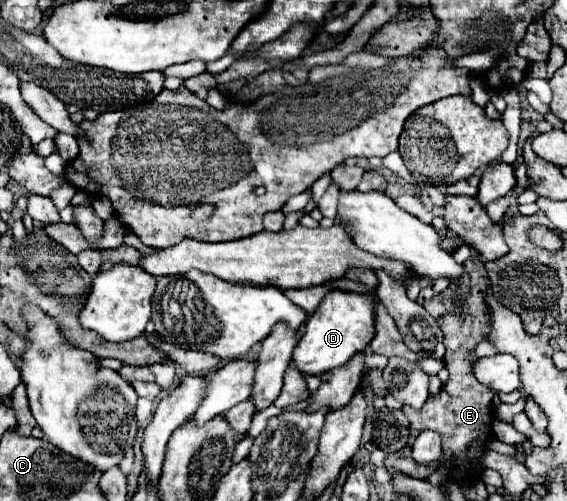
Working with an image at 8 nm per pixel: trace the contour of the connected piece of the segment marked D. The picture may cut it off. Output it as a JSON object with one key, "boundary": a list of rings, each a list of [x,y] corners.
{"boundary":[[[331,288],[305,324],[305,334],[293,352],[295,366],[303,374],[321,376],[323,372],[349,362],[353,354],[363,352],[375,336],[375,306],[371,294]]]}

